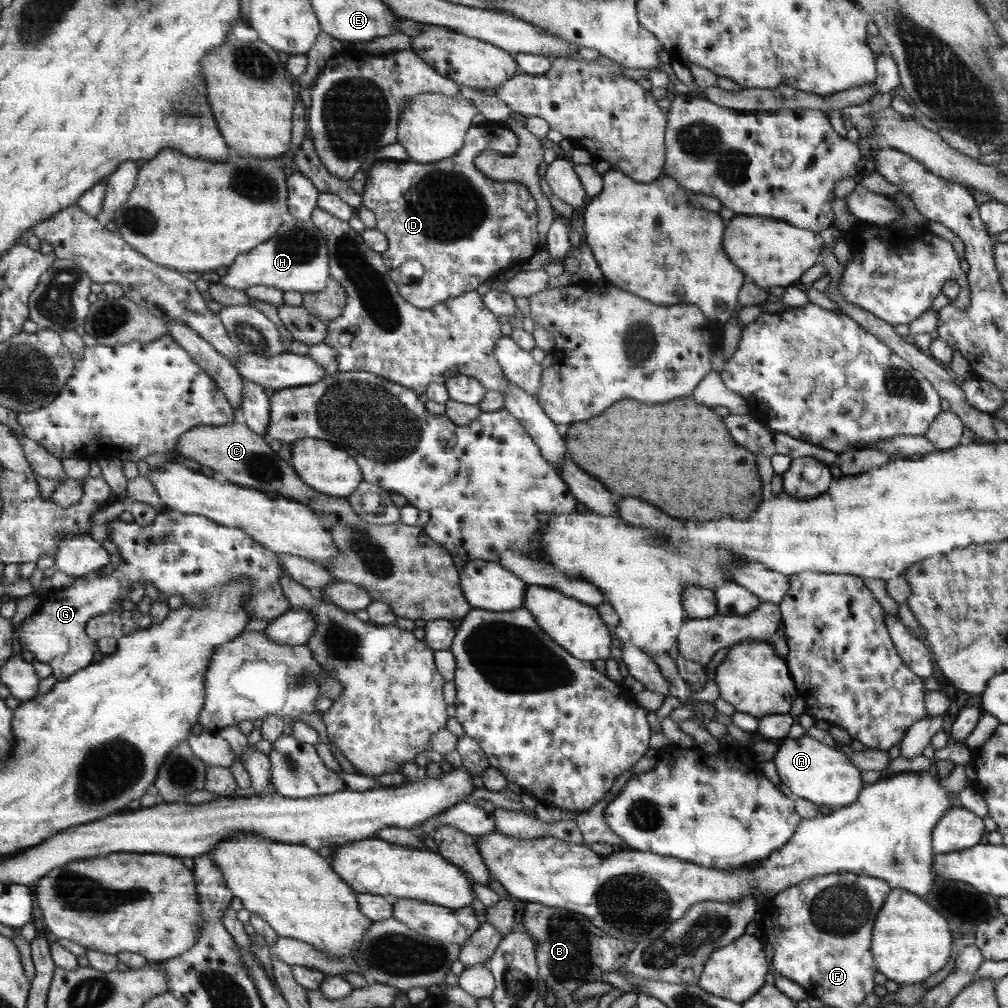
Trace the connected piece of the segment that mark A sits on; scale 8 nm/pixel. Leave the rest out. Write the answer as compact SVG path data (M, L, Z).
M804 735L797 739L787 737L778 745L772 760L784 783L794 797L800 797L815 805L832 808L855 803L864 788L860 768L856 767L844 752Z

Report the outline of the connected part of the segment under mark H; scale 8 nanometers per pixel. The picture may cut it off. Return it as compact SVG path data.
M288 219L272 239L259 246L258 250L240 256L240 260L229 266L227 274L220 277L218 282L244 292L260 284L272 286L283 292L294 290L304 296L306 293L323 291L332 279L327 238L316 228L312 220L296 222Z

